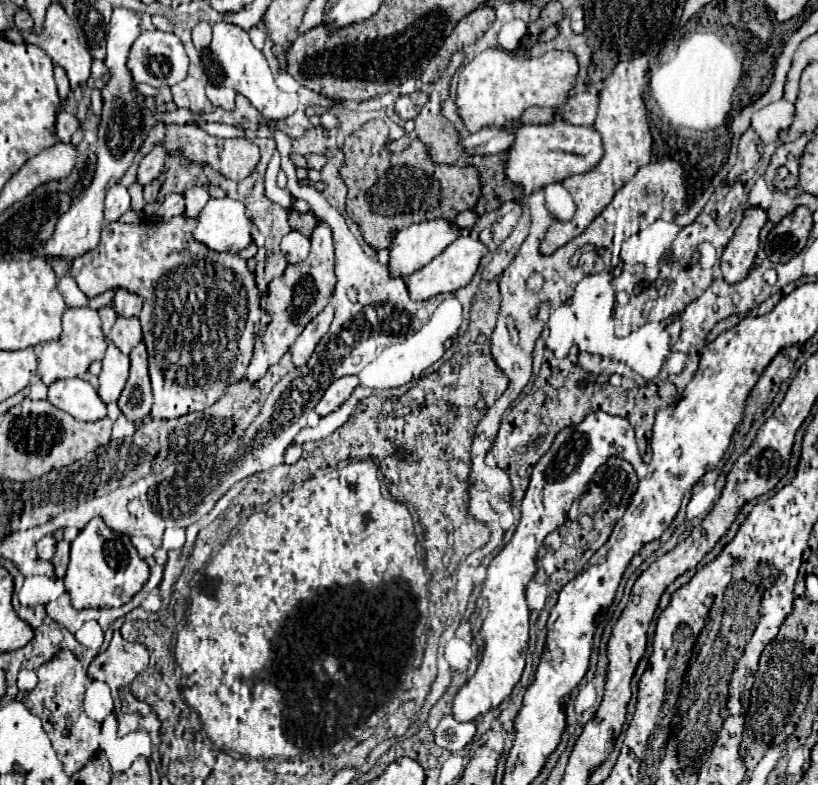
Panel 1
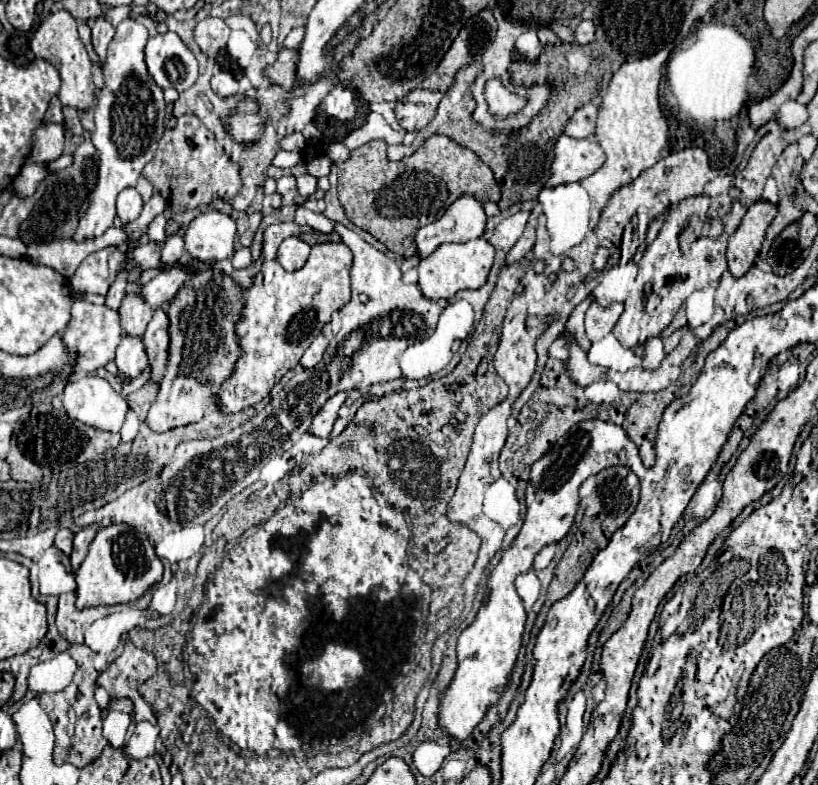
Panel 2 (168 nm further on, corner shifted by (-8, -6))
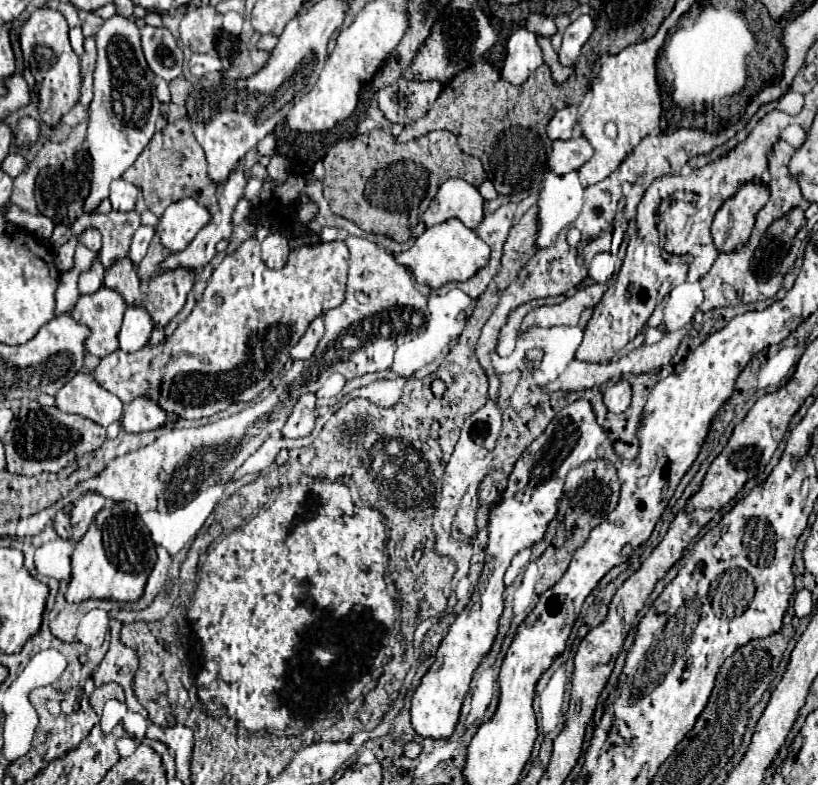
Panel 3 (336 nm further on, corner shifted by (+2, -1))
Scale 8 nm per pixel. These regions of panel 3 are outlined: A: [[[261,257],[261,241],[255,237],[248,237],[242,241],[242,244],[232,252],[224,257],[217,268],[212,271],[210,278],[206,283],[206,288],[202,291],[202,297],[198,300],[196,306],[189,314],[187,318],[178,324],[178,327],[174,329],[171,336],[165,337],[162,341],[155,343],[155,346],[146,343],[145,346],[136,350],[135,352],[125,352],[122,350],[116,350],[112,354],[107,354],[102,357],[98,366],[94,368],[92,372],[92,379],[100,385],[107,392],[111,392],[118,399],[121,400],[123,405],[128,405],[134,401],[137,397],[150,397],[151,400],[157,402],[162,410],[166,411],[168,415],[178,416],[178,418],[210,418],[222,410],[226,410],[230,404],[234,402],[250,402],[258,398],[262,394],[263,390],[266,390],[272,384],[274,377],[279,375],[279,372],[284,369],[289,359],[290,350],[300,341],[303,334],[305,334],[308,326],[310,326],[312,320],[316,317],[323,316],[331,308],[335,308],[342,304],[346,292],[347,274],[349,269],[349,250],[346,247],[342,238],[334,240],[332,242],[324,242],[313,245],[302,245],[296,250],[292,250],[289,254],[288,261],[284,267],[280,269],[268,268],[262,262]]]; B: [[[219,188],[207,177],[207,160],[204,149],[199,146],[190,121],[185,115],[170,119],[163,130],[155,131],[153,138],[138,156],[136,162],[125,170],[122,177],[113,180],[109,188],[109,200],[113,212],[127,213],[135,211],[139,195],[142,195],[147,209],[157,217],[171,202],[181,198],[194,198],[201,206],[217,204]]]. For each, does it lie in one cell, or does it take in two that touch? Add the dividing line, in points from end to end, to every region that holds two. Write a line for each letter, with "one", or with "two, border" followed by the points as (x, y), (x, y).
A: one
B: two, border (120, 177), (130, 181), (140, 194)

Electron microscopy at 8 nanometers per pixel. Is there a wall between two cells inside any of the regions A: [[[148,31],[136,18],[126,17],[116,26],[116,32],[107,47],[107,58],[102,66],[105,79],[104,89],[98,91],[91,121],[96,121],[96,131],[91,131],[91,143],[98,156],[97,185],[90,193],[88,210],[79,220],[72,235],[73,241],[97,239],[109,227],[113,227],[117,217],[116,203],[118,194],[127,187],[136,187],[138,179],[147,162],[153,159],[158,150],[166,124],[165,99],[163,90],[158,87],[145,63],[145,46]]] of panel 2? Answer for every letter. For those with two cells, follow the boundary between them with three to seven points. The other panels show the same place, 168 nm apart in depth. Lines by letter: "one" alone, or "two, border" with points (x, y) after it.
A: one

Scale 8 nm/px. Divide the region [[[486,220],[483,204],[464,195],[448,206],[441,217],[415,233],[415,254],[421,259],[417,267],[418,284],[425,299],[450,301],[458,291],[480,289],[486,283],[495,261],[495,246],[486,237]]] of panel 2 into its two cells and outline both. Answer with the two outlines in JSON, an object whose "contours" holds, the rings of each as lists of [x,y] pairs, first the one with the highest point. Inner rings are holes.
{"contours":[[[[464,195],[448,206],[441,217],[415,233],[415,254],[427,259],[440,245],[466,243],[486,236],[487,215],[477,198]]],[[[486,236],[466,243],[440,245],[427,259],[420,260],[417,267],[418,284],[422,295],[431,301],[450,301],[458,291],[480,289],[486,283],[494,261],[495,246],[488,242]]]]}

